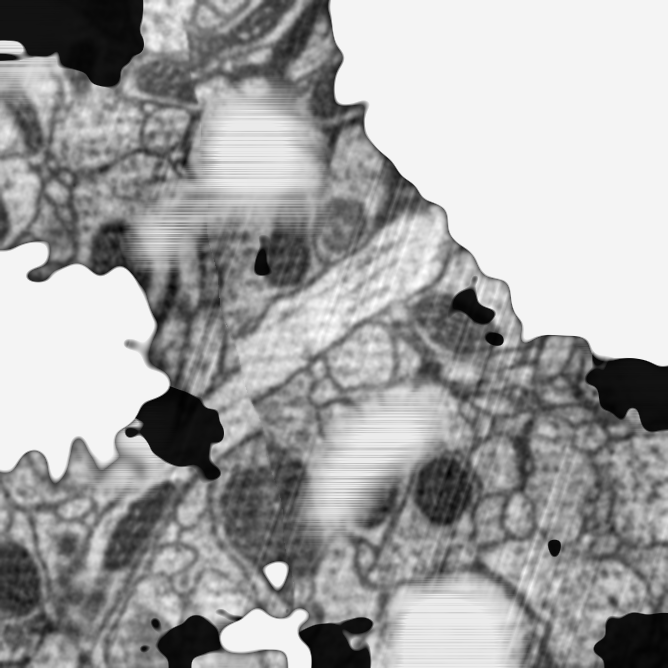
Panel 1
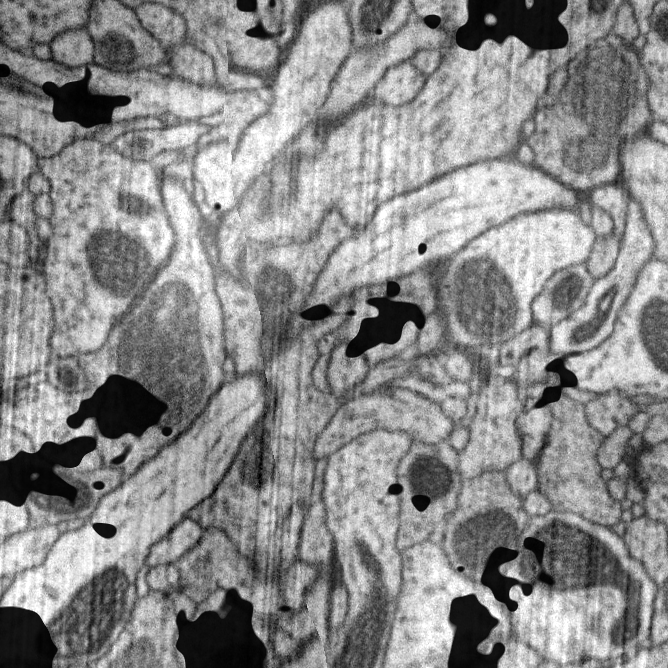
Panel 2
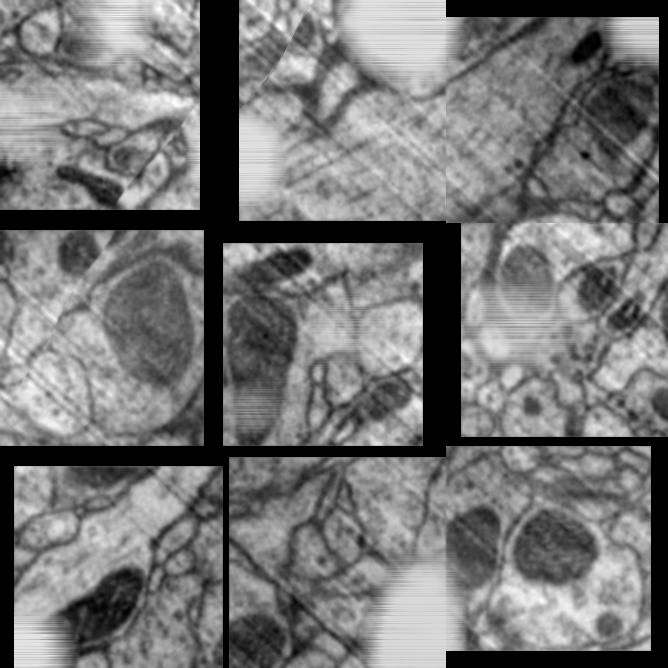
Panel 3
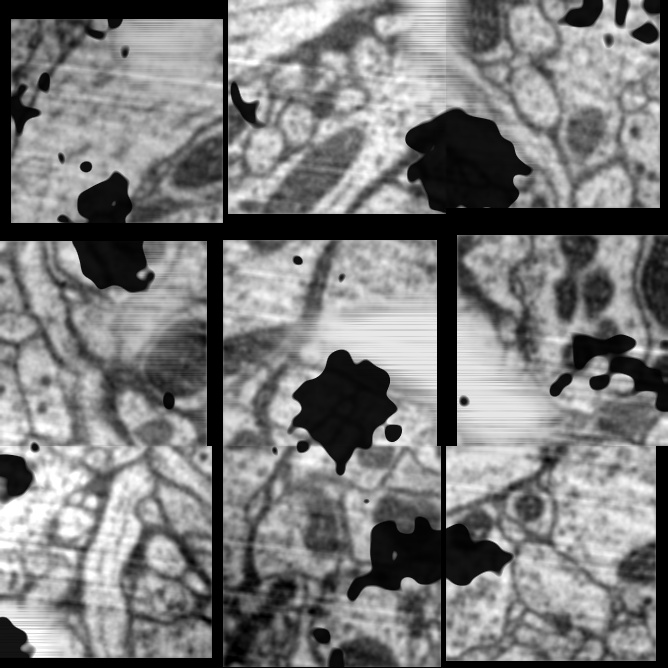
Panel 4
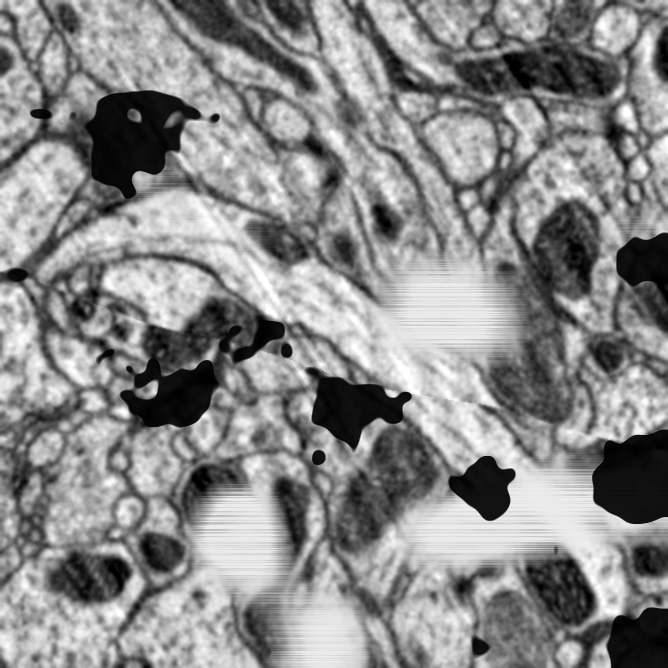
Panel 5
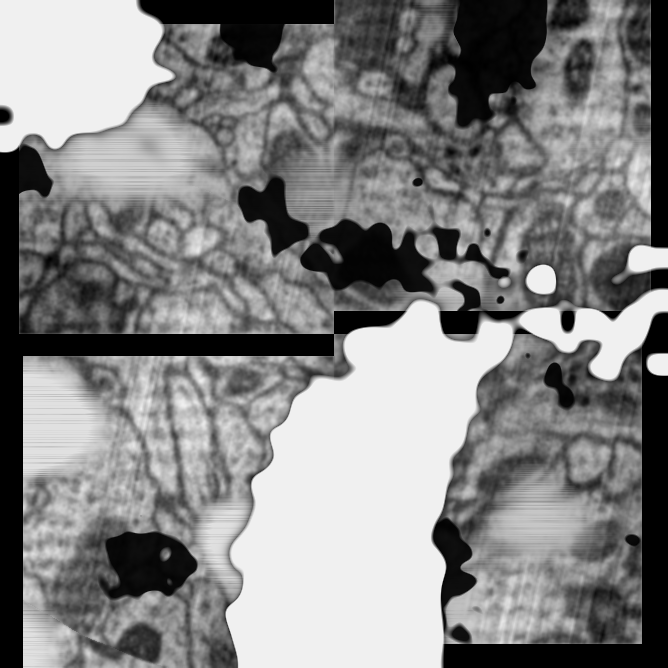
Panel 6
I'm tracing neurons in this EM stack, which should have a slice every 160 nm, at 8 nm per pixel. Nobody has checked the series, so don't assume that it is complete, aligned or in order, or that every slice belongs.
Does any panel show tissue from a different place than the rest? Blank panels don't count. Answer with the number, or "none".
none

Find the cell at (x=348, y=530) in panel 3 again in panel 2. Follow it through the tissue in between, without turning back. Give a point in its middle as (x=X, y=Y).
(x=315, y=545)

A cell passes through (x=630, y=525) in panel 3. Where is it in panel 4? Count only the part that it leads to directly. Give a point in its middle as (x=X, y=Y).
(x=0, y=575)

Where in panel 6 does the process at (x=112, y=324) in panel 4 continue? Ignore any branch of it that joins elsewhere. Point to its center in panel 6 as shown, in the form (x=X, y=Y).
(x=239, y=449)

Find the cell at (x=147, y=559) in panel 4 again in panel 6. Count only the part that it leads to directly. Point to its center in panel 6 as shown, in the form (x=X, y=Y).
(x=162, y=235)

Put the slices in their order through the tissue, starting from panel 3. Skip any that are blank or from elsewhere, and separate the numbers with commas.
3, 2, 5, 1, 6, 4

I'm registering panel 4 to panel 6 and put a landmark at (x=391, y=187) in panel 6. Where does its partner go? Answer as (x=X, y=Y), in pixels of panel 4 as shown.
(x=398, y=196)

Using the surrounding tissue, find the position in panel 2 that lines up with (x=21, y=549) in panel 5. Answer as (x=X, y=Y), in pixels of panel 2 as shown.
(x=627, y=530)

